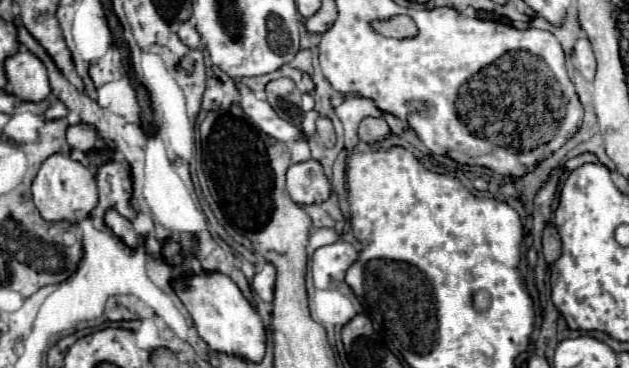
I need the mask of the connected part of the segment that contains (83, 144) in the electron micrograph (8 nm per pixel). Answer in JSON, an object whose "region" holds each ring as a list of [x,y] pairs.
{"region":[[[76,124],[76,126],[70,126],[68,132],[66,132],[66,140],[70,144],[70,148],[76,148],[76,150],[82,150],[82,152],[88,152],[94,148],[94,142],[96,142],[98,134],[92,126],[86,126],[86,124]]]}

